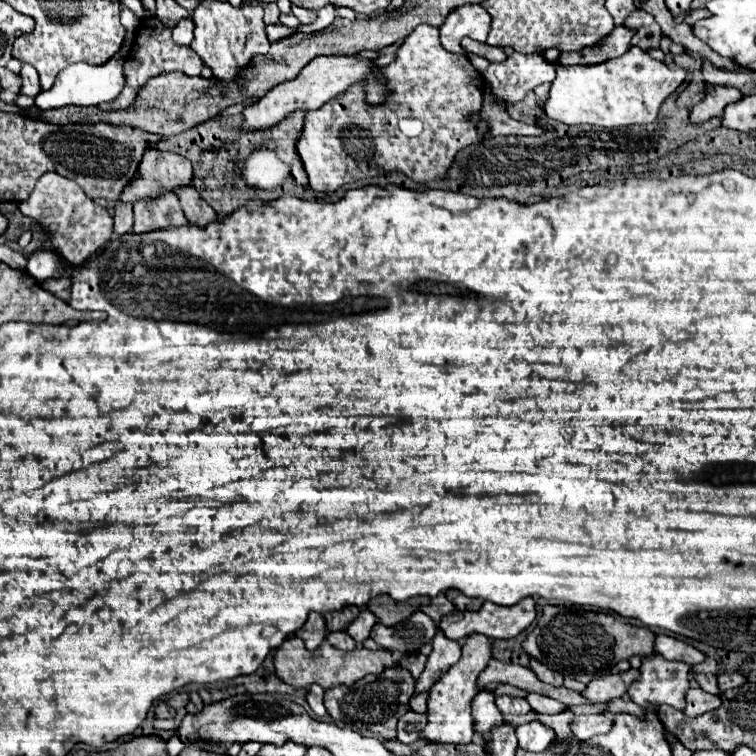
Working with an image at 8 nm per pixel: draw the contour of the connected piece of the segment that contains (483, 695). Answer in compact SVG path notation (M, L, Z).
M478 692L472 700L472 718L474 718L474 730L476 736L488 740L488 734L492 732L494 726L504 724L502 714L498 712L496 704L494 704L494 694L492 692Z

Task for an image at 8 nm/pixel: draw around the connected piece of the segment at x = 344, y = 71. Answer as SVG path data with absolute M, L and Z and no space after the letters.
M336 54L336 56L318 56L312 62L308 62L300 74L288 82L282 82L280 86L274 86L266 96L262 96L258 102L250 104L248 108L244 108L242 116L244 122L240 126L242 132L256 132L256 130L268 130L276 124L280 124L284 118L288 118L288 114L296 112L296 110L318 110L320 106L324 106L328 100L332 100L334 96L338 96L340 92L344 92L350 84L366 80L368 82L368 102L370 104L380 104L384 102L384 88L382 84L372 76L372 64L370 60L364 60L360 56L344 56L344 54Z

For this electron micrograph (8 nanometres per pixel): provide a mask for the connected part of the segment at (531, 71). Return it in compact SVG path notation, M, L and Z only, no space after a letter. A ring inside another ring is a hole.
M544 50L540 54L512 54L500 64L490 64L484 72L488 88L502 102L518 102L526 92L554 78L554 64L544 58Z

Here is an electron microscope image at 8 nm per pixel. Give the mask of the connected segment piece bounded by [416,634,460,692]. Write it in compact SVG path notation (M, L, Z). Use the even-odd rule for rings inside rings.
M436 634L432 640L432 654L428 656L426 670L420 674L416 682L416 692L430 690L432 684L446 672L452 664L460 660L460 642L452 642L450 638L444 638L444 634Z

